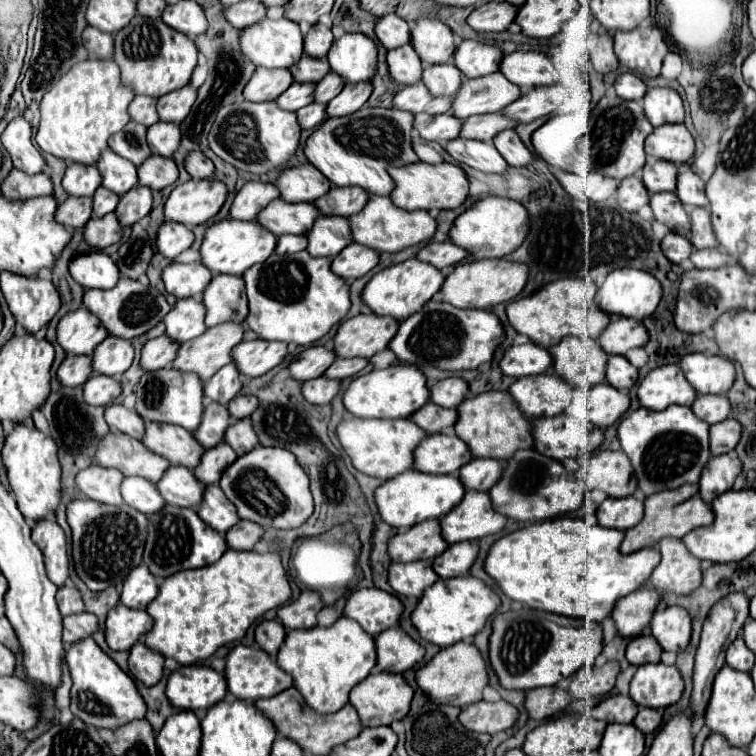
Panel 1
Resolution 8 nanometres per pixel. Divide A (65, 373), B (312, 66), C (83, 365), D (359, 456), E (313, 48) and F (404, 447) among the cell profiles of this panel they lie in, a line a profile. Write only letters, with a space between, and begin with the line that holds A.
A C
B
D F
E

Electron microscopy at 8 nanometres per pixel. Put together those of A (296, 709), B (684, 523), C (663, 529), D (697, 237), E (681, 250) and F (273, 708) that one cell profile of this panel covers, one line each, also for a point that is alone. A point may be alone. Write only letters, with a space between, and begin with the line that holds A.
A F
B C
D
E

